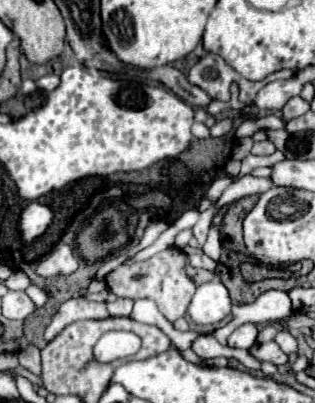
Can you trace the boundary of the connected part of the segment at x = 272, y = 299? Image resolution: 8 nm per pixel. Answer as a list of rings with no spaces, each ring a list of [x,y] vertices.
[[[264,291],[250,305],[233,305],[230,321],[210,335],[222,345],[228,345],[228,337],[239,325],[246,322],[256,325],[262,322],[274,323],[292,314],[292,303],[287,291]]]

